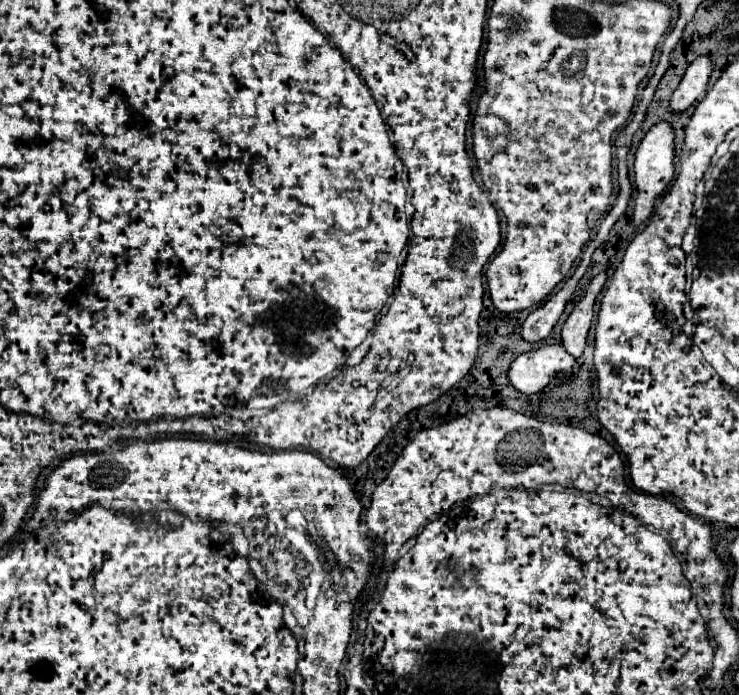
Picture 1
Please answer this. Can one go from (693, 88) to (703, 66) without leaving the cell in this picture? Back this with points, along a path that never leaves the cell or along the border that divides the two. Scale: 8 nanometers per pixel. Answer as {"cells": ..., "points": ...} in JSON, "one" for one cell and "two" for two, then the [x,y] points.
{"cells":"one","points":[[703,77]]}

